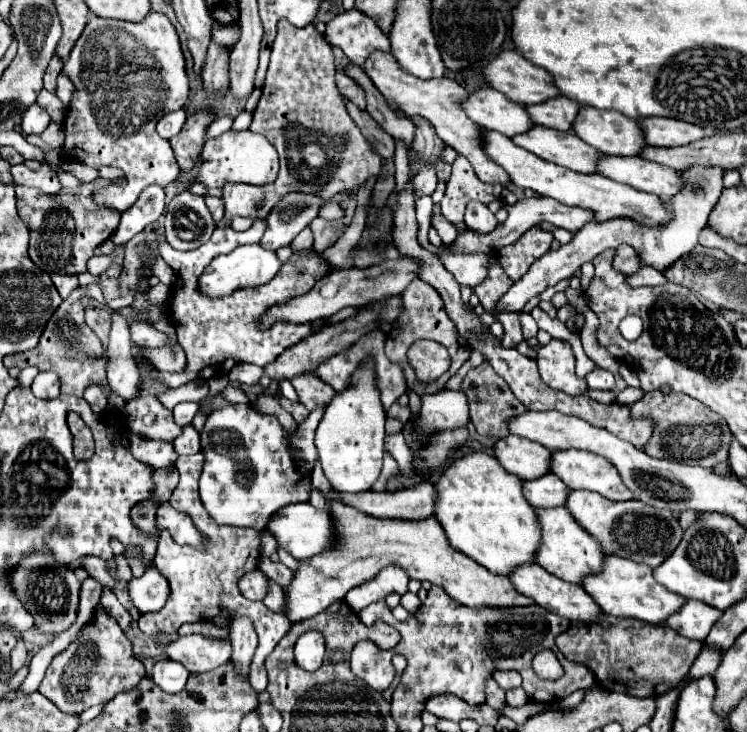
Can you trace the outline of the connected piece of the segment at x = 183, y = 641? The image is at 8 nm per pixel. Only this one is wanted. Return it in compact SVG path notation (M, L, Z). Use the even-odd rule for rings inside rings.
M204 635L178 637L166 647L170 659L180 661L190 673L204 673L230 661L228 639L206 639Z

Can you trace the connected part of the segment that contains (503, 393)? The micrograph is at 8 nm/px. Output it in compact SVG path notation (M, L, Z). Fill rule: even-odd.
M484 361L482 365L474 367L468 371L468 375L464 377L462 381L462 387L460 391L468 397L468 403L470 403L470 421L474 423L476 431L480 435L490 435L494 439L500 439L500 437L508 437L508 427L506 427L506 421L512 419L514 415L522 415L526 413L526 405L522 405L522 401L516 399L516 395L510 391L508 383L498 377L494 373L494 369Z

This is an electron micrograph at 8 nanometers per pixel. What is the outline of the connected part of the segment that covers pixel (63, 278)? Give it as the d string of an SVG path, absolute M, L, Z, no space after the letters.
M54 273L52 281L54 281L62 299L66 299L78 287L78 277L76 275L58 275L58 273Z

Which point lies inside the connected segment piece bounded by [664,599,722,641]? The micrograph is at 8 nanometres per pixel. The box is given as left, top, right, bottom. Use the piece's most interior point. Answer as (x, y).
(695, 620)

